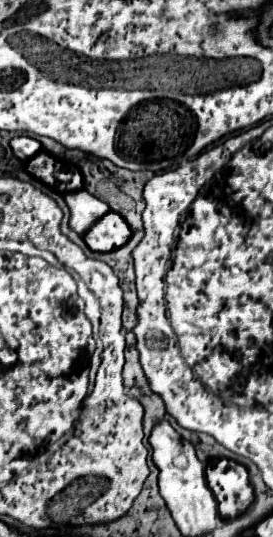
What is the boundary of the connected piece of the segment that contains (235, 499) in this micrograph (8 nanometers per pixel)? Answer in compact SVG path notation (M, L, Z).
M210 459L210 463L206 463L206 483L214 493L222 519L240 515L254 499L248 471L236 461Z

